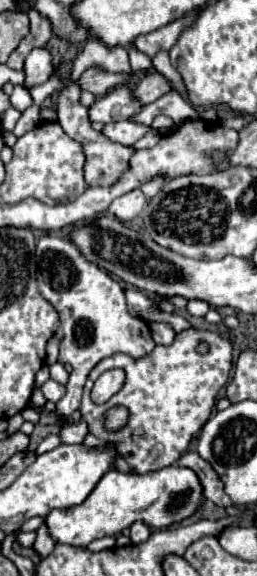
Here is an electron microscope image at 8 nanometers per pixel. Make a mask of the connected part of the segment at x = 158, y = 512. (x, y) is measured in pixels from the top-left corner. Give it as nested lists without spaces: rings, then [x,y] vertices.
[[[166,466],[162,470],[138,474],[110,470],[102,476],[92,494],[80,504],[70,508],[52,510],[46,518],[52,538],[60,544],[88,546],[94,538],[110,536],[130,528],[134,522],[144,522],[150,528],[164,530],[194,516],[204,504],[204,488],[194,470],[184,466]]]

